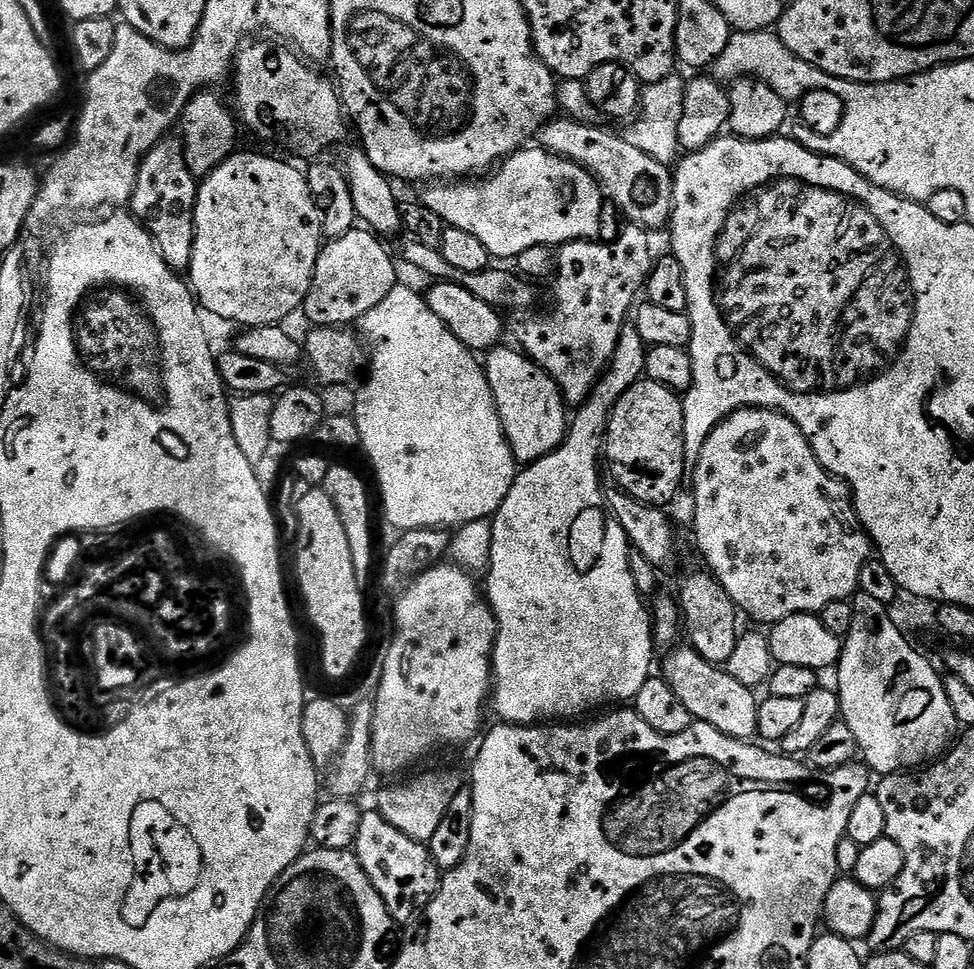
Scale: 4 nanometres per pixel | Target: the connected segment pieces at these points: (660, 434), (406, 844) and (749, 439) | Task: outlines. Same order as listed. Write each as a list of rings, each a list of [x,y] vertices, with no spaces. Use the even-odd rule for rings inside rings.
[[[641,378],[618,402],[608,419],[608,434],[604,438],[603,459],[612,471],[611,479],[626,495],[643,504],[664,508],[680,492],[684,480],[684,439],[682,438],[681,393],[658,382]]]
[[[361,811],[362,826],[358,826],[358,838],[356,839],[355,854],[362,870],[366,870],[366,878],[382,894],[386,902],[386,910],[390,910],[393,920],[397,925],[404,926],[407,920],[417,919],[418,913],[427,908],[432,900],[432,895],[436,893],[442,879],[441,869],[437,868],[434,858],[430,854],[427,843],[415,841],[414,838],[407,837],[402,830],[396,829],[383,817],[380,811]]]
[[[739,408],[712,429],[694,464],[696,544],[709,564],[705,565],[743,615],[771,626],[799,612],[818,614],[830,602],[852,600],[874,545],[858,518],[848,485],[818,462],[806,434],[790,417],[768,408]]]

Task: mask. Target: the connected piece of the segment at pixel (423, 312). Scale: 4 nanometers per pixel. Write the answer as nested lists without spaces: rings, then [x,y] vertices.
[[[404,282],[397,283],[396,287],[390,290],[390,294],[386,294],[386,298],[382,298],[382,302],[378,302],[378,306],[374,306],[374,310],[367,312],[358,321],[358,332],[363,343],[370,349],[370,367],[367,369],[367,372],[369,371],[368,381],[361,386],[360,393],[356,396],[354,419],[358,426],[362,452],[372,459],[372,468],[376,471],[377,482],[380,483],[380,500],[384,503],[385,518],[403,533],[414,531],[416,528],[455,530],[462,524],[487,520],[495,516],[496,511],[502,506],[506,494],[510,494],[510,486],[514,486],[518,465],[510,450],[508,440],[504,437],[502,422],[498,418],[498,410],[494,402],[494,394],[490,390],[485,365],[481,361],[480,364],[476,361],[479,360],[477,353],[462,342],[458,342],[458,338],[454,338],[454,334],[450,334],[446,322],[442,322],[442,318],[438,318],[438,314],[434,314],[434,310],[430,310],[427,299],[421,293],[419,296],[414,289],[407,288]]]

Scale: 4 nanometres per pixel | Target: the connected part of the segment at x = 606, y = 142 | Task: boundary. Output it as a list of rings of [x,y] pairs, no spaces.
[[[556,118],[553,119],[551,122],[544,125],[543,128],[540,129],[538,133],[538,144],[539,147],[545,148],[548,152],[553,152],[556,156],[561,156],[562,158],[566,158],[567,160],[572,160],[578,166],[582,166],[594,179],[596,179],[599,183],[601,188],[604,189],[605,197],[609,201],[612,200],[614,203],[620,207],[620,212],[622,215],[625,216],[625,221],[631,222],[633,224],[640,225],[641,228],[645,230],[653,230],[652,228],[660,228],[669,223],[672,218],[672,207],[674,206],[674,172],[671,167],[667,164],[663,164],[662,162],[658,162],[654,158],[650,158],[650,154],[642,154],[642,150],[638,150],[638,146],[634,146],[631,144],[627,138],[627,135],[621,134],[620,136],[616,132],[611,132],[608,128],[599,128],[599,123],[593,122],[591,124],[580,124],[578,121],[573,120],[571,118]]]

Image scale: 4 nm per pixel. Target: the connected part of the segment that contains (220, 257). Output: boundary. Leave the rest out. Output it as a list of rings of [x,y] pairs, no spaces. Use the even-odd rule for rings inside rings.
[[[233,152],[218,170],[199,181],[196,190],[194,254],[186,276],[199,307],[207,315],[250,328],[284,322],[291,312],[299,313],[304,307],[323,236],[320,211],[301,169],[260,152]]]

